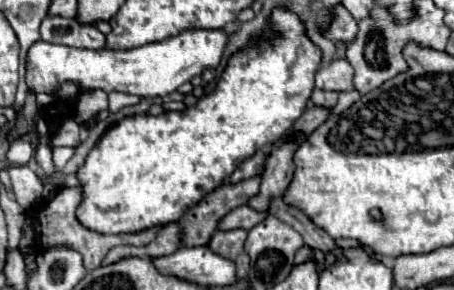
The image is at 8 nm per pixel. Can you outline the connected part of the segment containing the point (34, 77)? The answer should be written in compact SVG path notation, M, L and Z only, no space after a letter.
M185 30L179 36L167 38L163 42L153 42L145 44L139 48L131 50L81 50L81 48L71 48L63 44L51 44L45 40L37 40L25 56L25 82L31 92L39 94L55 94L63 82L73 82L79 84L85 90L105 90L109 92L125 92L125 94L135 94L135 96L167 96L175 92L183 82L189 82L193 76L199 76L203 68L215 68L221 60L221 54L227 44L227 32L225 30Z

